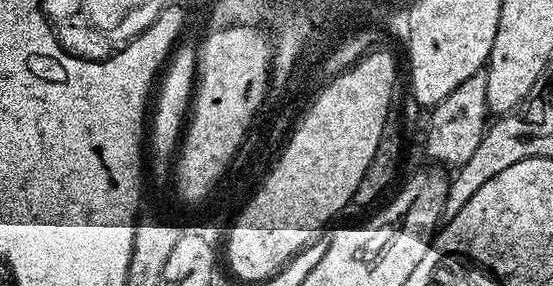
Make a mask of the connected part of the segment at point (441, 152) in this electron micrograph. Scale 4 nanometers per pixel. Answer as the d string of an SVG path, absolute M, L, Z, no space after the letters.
M483 73L470 76L446 96L437 106L431 107L432 119L428 122L428 154L433 163L441 167L458 168L474 156L478 144L482 144L482 136L490 122L490 111L486 104L487 77Z

